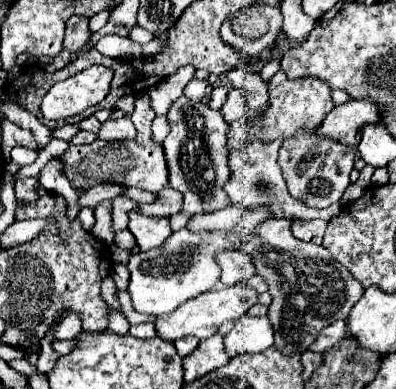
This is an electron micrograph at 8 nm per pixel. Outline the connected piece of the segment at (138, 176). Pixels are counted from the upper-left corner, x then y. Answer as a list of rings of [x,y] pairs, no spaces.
[[[143,93],[135,99],[135,108],[131,116],[136,126],[137,136],[129,141],[93,141],[91,145],[71,145],[65,157],[61,159],[65,165],[65,173],[71,181],[71,185],[77,191],[91,189],[97,183],[119,183],[127,187],[139,187],[145,191],[159,193],[167,183],[167,165],[165,165],[165,153],[161,149],[161,143],[153,141],[151,124],[156,114],[149,101],[149,93]]]

